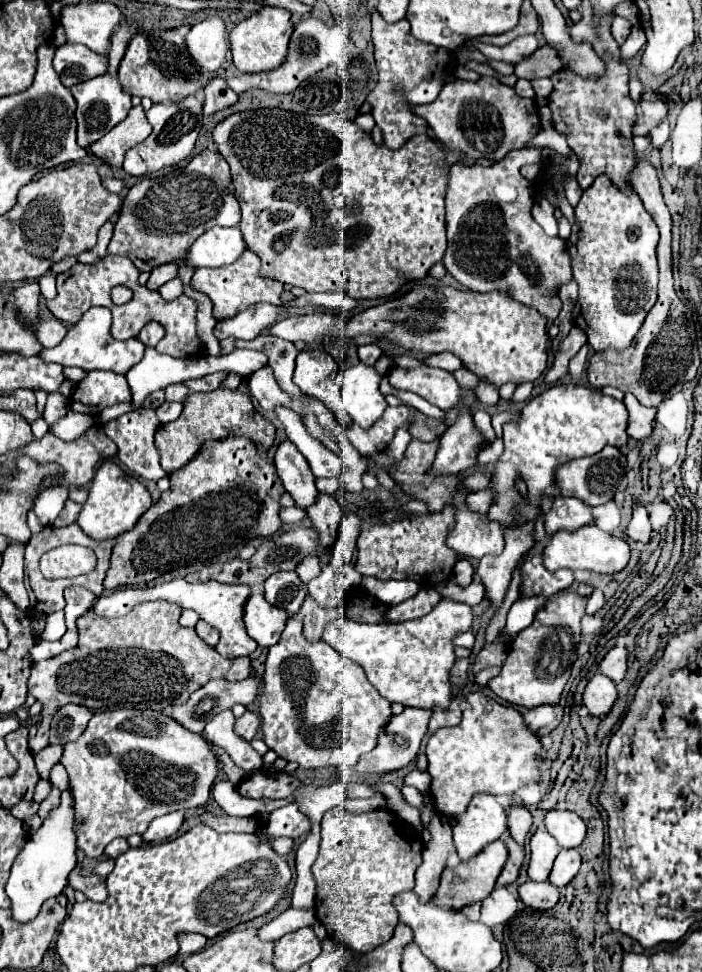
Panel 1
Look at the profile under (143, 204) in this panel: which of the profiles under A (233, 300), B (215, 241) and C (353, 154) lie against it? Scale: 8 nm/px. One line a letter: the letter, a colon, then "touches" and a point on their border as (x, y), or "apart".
A: touches (203, 293)
B: touches (199, 237)
C: touches (232, 183)

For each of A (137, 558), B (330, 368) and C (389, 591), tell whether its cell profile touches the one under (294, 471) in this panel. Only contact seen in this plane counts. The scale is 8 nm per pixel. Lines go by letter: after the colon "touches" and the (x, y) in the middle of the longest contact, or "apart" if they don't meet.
A: touches (279, 477)
B: apart
C: apart

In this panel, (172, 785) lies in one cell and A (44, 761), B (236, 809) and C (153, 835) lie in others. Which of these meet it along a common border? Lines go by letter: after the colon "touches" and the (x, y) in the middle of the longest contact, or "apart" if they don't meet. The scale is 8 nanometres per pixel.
A: touches (62, 753)
B: touches (211, 791)
C: touches (163, 815)

